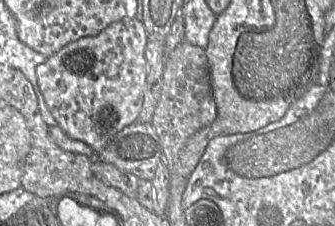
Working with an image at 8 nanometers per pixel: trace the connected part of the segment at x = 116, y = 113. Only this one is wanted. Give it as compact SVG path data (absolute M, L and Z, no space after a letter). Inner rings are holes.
M125 17L96 36L67 44L36 68L45 103L71 139L87 144L97 154L118 132L138 120L146 86L147 41L142 21Z

